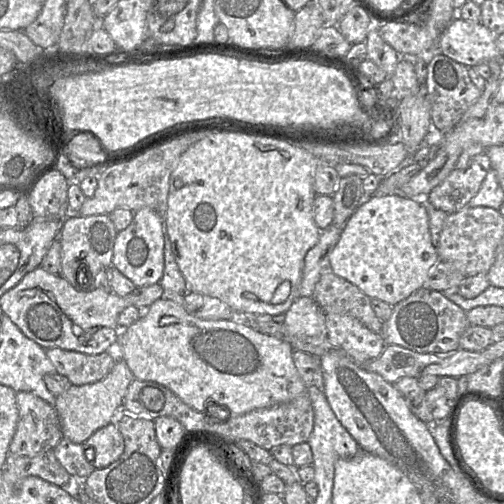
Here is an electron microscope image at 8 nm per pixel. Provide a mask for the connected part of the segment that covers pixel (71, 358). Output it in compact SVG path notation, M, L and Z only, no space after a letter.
M49 348L46 355L57 374L67 377L72 385L85 385L103 379L117 361L117 353L105 351L97 355Z

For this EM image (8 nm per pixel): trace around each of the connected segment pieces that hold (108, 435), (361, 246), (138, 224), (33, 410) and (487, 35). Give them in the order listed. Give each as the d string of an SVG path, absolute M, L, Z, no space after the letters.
M116 421L95 431L83 444L84 449L92 447L95 458L91 462L95 469L102 469L116 460L124 451L124 438Z
M399 195L366 196L365 202L342 227L339 241L329 256L330 269L334 274L357 286L370 299L377 298L391 306L422 288L439 260L431 241L427 204L422 199Z
M150 208L134 212L131 224L117 233L114 241L112 264L136 287L160 283L164 273L164 218Z
M31 392L16 393L18 422L9 453L35 457L53 450L63 438L54 406Z
M456 15L439 37L438 50L467 67L502 59L496 45L498 35L481 22L464 20Z

